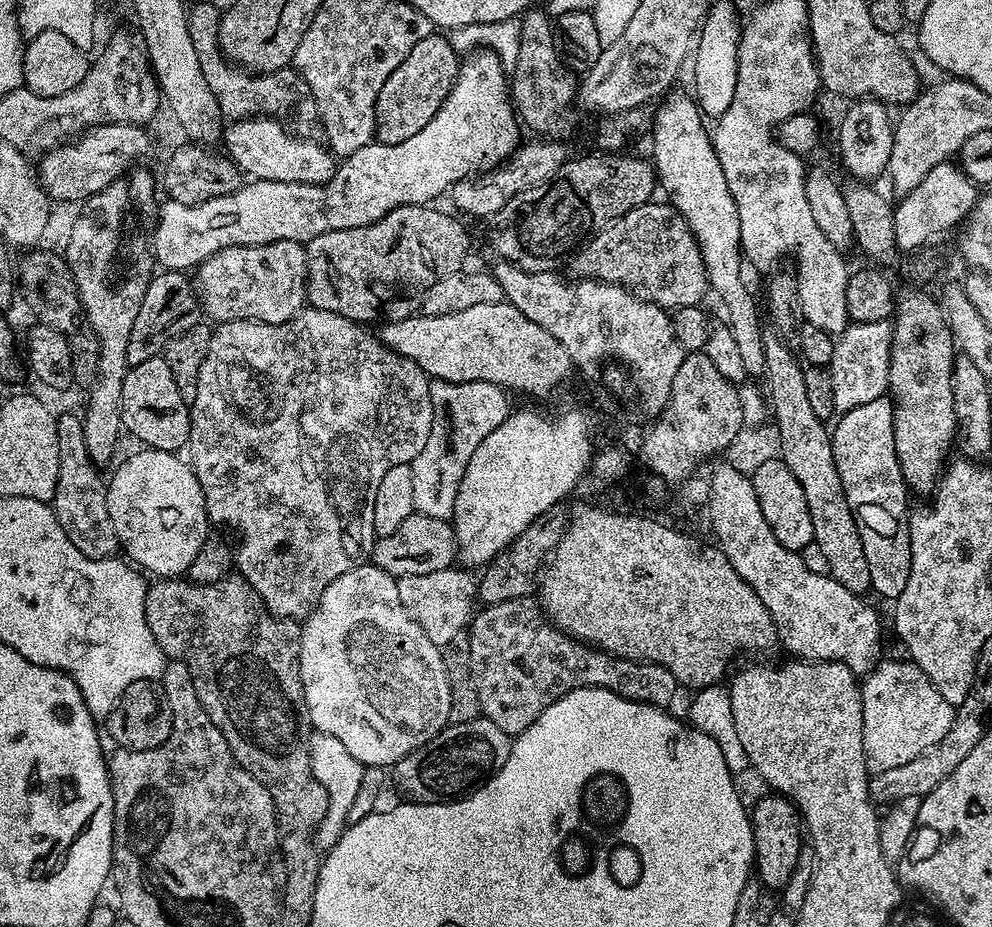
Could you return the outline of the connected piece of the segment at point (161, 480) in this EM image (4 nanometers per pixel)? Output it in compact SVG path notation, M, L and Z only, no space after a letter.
M145 447L129 460L115 465L116 473L107 481L106 506L110 510L110 522L114 522L121 549L137 567L148 570L161 579L175 579L185 575L194 558L201 552L205 538L210 534L208 507L204 505L204 488L198 482L191 463L184 464L174 452L159 452L156 448Z

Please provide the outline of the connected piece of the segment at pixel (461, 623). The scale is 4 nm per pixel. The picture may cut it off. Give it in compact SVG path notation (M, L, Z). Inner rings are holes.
M453 566L446 570L434 570L434 574L401 576L396 581L402 606L412 620L418 622L418 626L422 626L426 638L430 638L430 642L434 642L438 649L444 649L446 642L450 642L454 634L465 631L474 615L474 609L478 604L478 580L468 572L471 571Z

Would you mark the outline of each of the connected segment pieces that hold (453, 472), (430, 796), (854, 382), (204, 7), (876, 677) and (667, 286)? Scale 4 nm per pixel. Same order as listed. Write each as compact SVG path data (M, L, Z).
M432 380L427 385L426 396L432 406L432 429L426 446L412 459L413 506L415 511L430 518L452 520L454 498L462 486L462 474L470 466L470 457L478 450L482 438L490 430L498 430L510 415L509 393L490 382L446 382Z
M477 718L461 724L449 724L430 742L418 746L394 766L396 784L407 799L422 804L438 804L475 792L497 772L512 753L513 737L494 722Z
M888 320L849 323L843 332L835 337L836 349L826 371L834 385L834 406L843 414L854 410L854 406L866 406L866 402L881 399L888 392L888 371L892 349L892 324Z
M196 4L188 8L188 29L190 30L190 42L194 42L194 50L198 50L198 62L202 65L202 74L214 93L214 98L220 107L221 117L229 121L247 120L254 116L283 117L283 112L288 115L286 127L288 131L297 136L312 138L321 131L320 115L316 99L307 91L300 93L291 92L288 88L305 87L295 67L279 68L273 72L261 72L259 74L248 71L247 68L232 63L223 52L220 51L220 41L216 38L216 30L220 27L221 13L216 12L212 4Z
M881 659L863 679L860 697L863 716L863 753L871 775L892 770L918 758L949 733L955 705L934 689L925 672L911 660Z
M649 202L622 214L614 222L610 222L588 244L584 245L575 256L571 257L571 275L586 280L604 280L608 284L621 284L623 288L631 288L654 301L665 310L675 310L686 306L700 306L705 302L704 295L709 295L708 274L704 259L700 253L698 242L680 211L671 203L656 204Z

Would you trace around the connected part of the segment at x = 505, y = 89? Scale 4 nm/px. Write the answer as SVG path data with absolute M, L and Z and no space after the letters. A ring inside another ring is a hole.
M495 51L488 52L472 52L467 57L461 59L460 66L456 70L456 81L452 84L450 94L446 94L446 102L442 102L442 106L438 106L438 114L434 114L434 118L430 118L430 122L426 122L426 126L422 126L422 130L418 130L418 134L414 134L414 138L406 138L406 142L398 142L397 144L382 144L373 142L362 146L362 150L354 150L354 154L343 157L337 163L336 172L332 175L332 179L326 184L299 184L298 182L274 182L273 180L252 180L245 183L237 192L226 194L222 198L210 198L210 202L202 202L201 204L183 204L177 200L165 199L158 208L158 219L154 225L152 234L152 250L154 260L161 269L164 270L192 270L204 263L206 258L210 258L214 254L218 254L223 248L229 248L237 244L238 246L250 246L251 244L269 244L270 242L278 242L279 240L293 240L299 244L307 245L308 241L318 238L318 234L326 234L334 230L346 230L347 228L357 228L358 226L366 226L378 222L378 218L382 218L386 214L390 214L390 210L394 210L398 206L406 206L407 204L428 204L435 196L440 196L449 191L452 185L457 184L462 178L471 176L478 172L489 172L491 168L496 168L499 164L511 157L522 144L520 132L522 133L522 124L518 119L518 113L512 102L512 93L510 91L510 80L506 75L506 66L496 55Z

